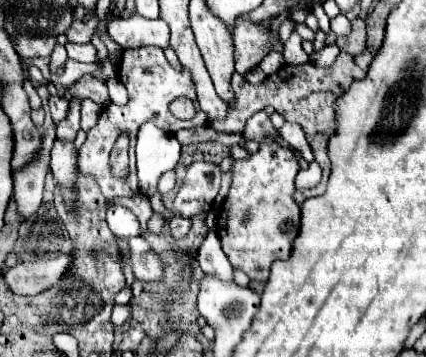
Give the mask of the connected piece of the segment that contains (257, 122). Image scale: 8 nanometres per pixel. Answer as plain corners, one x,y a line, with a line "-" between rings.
259,111
259,113
255,113
253,117
249,117
247,119
247,125
245,125
245,131
243,131
243,135
247,137
247,139
253,139
253,141
261,141
263,137
275,137
275,127
271,125
271,121
269,121
269,115
265,113
265,111

